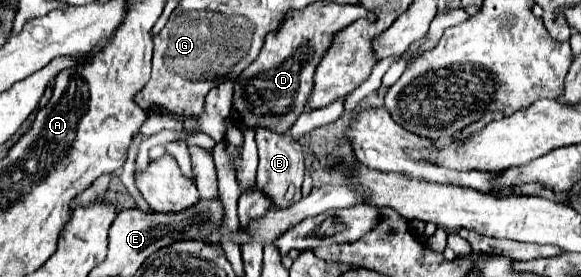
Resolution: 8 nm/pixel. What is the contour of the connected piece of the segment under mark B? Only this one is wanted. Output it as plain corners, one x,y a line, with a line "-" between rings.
268,127
255,130
255,141
258,148
259,164
256,172
256,185
268,193
272,205
290,207
300,201
300,187
304,179
304,153
298,143
290,139
290,135
280,135
276,131
268,131

